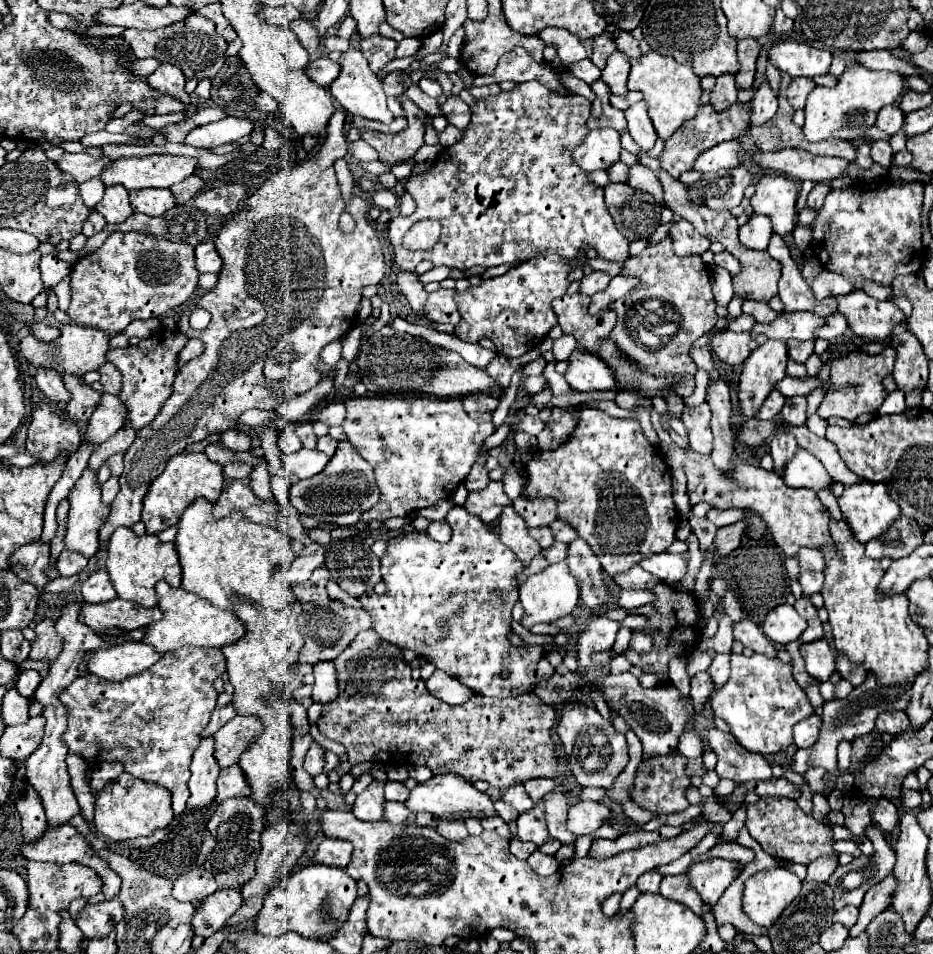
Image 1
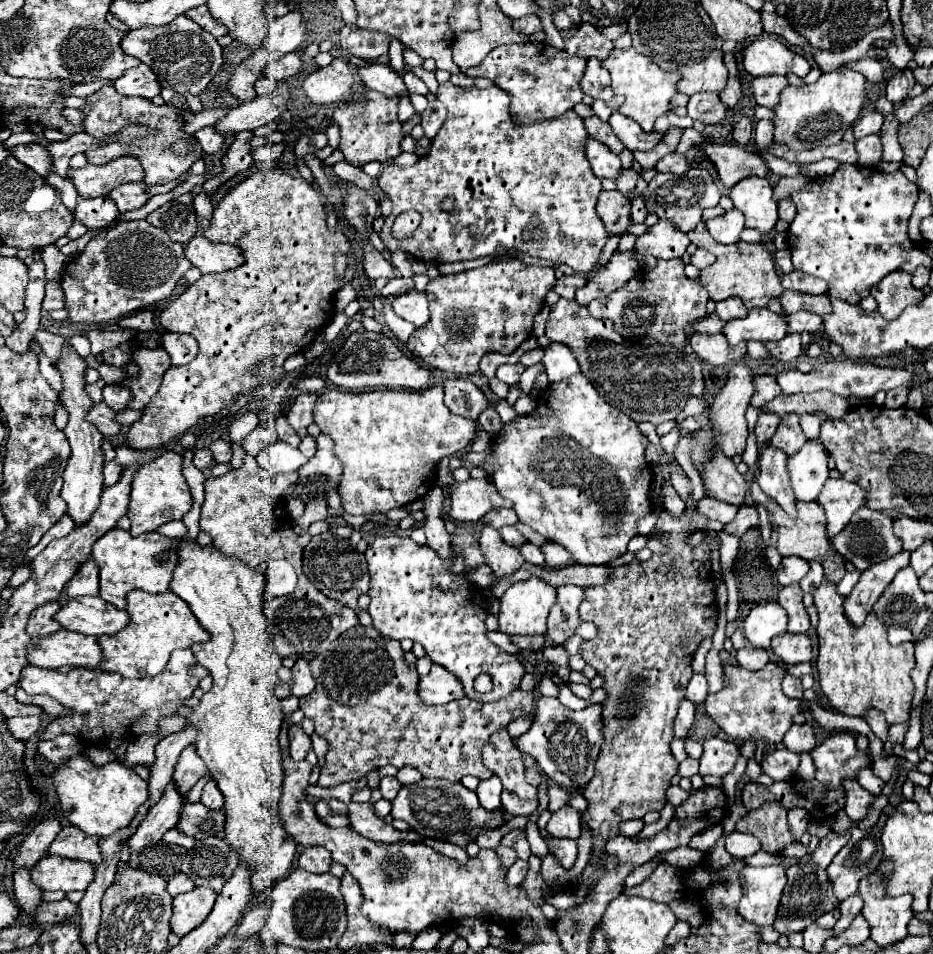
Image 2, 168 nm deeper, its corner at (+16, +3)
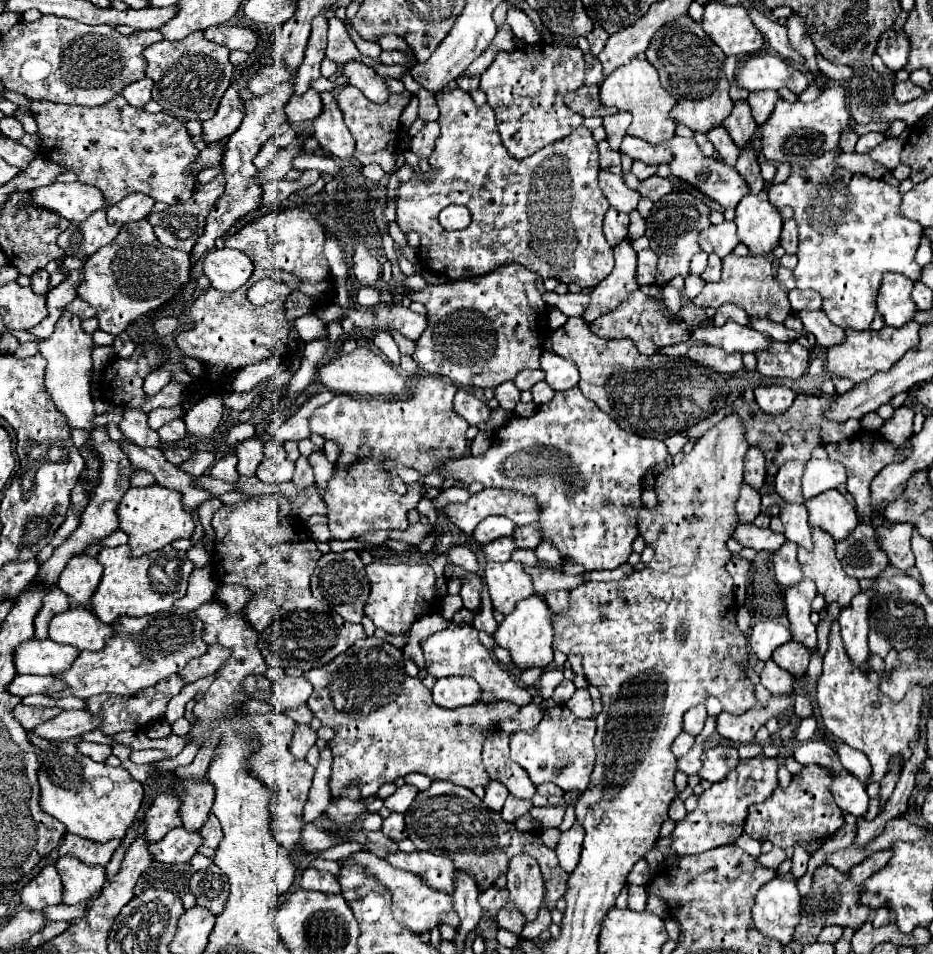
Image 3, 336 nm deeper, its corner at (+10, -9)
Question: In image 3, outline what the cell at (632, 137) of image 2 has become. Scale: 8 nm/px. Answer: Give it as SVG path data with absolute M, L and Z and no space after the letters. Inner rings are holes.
M626 135L624 141L622 141L620 151L626 153L626 155L630 155L632 159L644 161L646 165L662 165L662 163L666 163L672 169L672 177L686 181L694 189L702 191L706 197L710 197L716 203L720 203L724 209L728 209L728 207L734 209L740 203L740 199L750 193L750 189L746 187L746 183L742 183L742 177L738 175L738 171L734 167L728 167L726 163L716 161L714 157L704 157L700 153L700 149L698 149L698 145L696 145L694 139L684 139L684 137L676 137L674 135L668 141L652 145L648 141L638 139L638 137Z

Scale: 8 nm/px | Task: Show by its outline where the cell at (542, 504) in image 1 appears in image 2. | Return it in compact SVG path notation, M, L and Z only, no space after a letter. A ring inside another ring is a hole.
M496 509L496 511L490 511L488 515L484 515L482 521L488 521L496 529L502 529L506 525L516 525L518 523L518 515L512 509Z

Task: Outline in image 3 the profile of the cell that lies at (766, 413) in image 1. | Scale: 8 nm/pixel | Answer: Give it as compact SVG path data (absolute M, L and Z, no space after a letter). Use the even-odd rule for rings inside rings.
M786 385L756 387L754 395L756 395L756 403L762 407L762 411L766 411L770 415L784 413L792 405L792 401L796 399L796 393Z

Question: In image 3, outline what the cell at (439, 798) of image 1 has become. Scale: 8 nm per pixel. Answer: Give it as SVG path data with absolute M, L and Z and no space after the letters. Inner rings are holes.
M434 781L430 789L420 791L410 809L406 811L406 831L418 851L450 855L458 871L468 873L476 881L480 891L490 889L500 875L506 875L508 863L514 855L526 853L538 861L540 871L544 875L546 909L552 911L556 907L556 901L566 893L568 873L560 869L556 853L542 843L540 833L518 831L516 825L506 823L498 811L484 809L482 799L478 799L466 787L458 787L450 781Z

